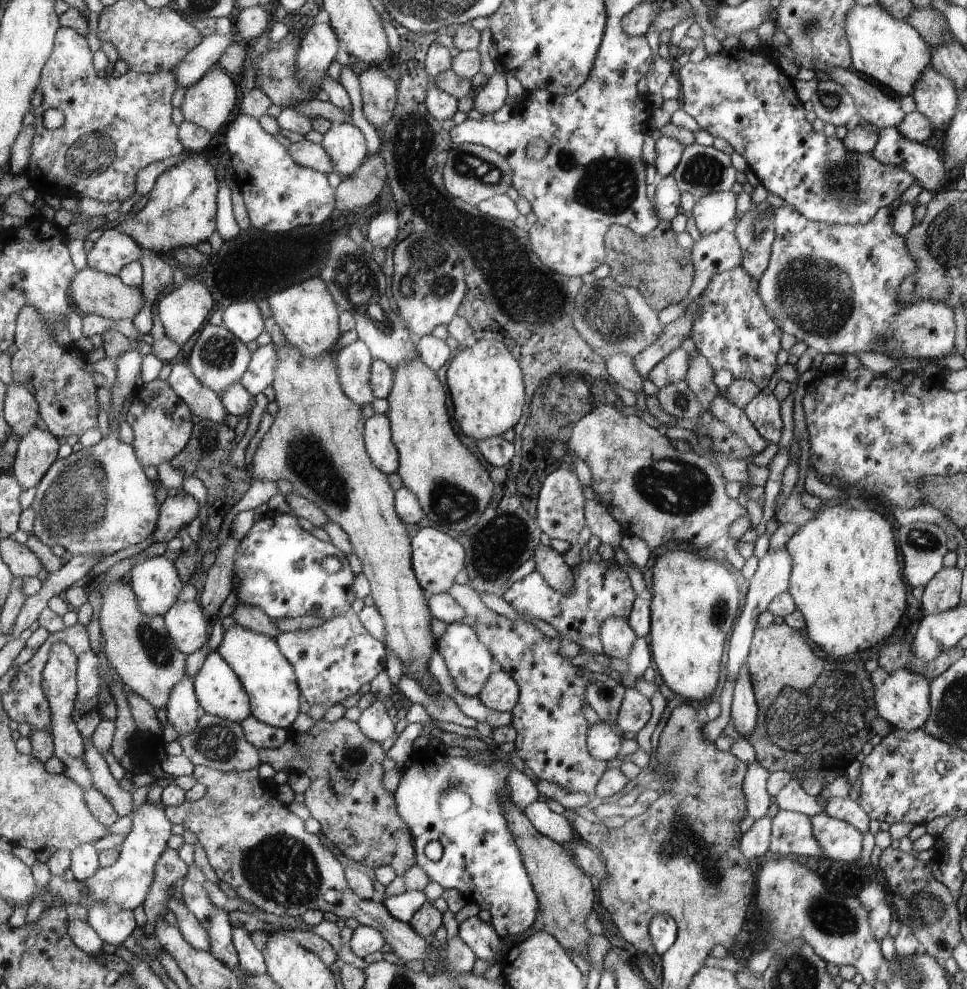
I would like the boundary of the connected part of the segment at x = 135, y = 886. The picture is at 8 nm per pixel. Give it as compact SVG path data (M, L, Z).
M150 800L134 810L133 827L128 836L124 837L122 850L113 865L100 867L90 878L83 881L65 880L64 877L53 878L53 885L45 888L46 906L64 907L66 904L85 906L88 910L95 902L107 903L114 913L121 910L132 911L138 908L148 896L154 882L155 866L160 855L167 849L171 837L171 823L165 815L165 807L150 803Z

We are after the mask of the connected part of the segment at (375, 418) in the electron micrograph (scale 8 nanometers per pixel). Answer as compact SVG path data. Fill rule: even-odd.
M374 413L366 420L365 426L366 450L382 472L394 474L400 464L397 446L393 445L392 427L387 415Z

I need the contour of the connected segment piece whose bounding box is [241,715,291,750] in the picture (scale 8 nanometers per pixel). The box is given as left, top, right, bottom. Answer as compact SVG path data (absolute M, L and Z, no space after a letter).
M252 715L242 721L241 725L244 727L245 737L258 750L280 748L290 738L290 731L268 726Z

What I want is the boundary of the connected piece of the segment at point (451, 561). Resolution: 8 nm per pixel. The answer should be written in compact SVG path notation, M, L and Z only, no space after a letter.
M422 528L413 538L413 567L421 582L422 590L431 595L447 593L453 588L456 574L464 568L464 548L445 532L434 528Z

